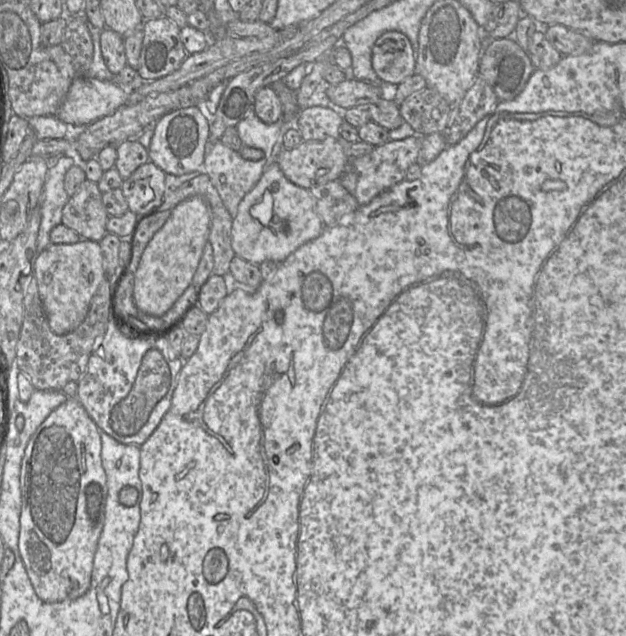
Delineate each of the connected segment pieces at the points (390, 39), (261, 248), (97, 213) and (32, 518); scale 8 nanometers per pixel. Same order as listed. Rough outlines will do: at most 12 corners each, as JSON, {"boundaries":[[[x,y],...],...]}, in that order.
{"boundaries":[[[387,31],[372,49],[372,68],[398,85],[415,73],[406,35]],[[269,165],[232,222],[235,255],[280,264],[325,227],[309,189]],[[86,179],[61,223],[99,243],[108,218],[97,183]],[[76,397],[20,470],[37,596],[91,585],[105,517],[99,428]]]}

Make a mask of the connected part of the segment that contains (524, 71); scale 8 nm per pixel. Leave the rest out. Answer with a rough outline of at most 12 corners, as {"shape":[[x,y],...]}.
{"shape":[[513,37],[493,39],[479,75],[499,101],[515,99],[534,70]]}

